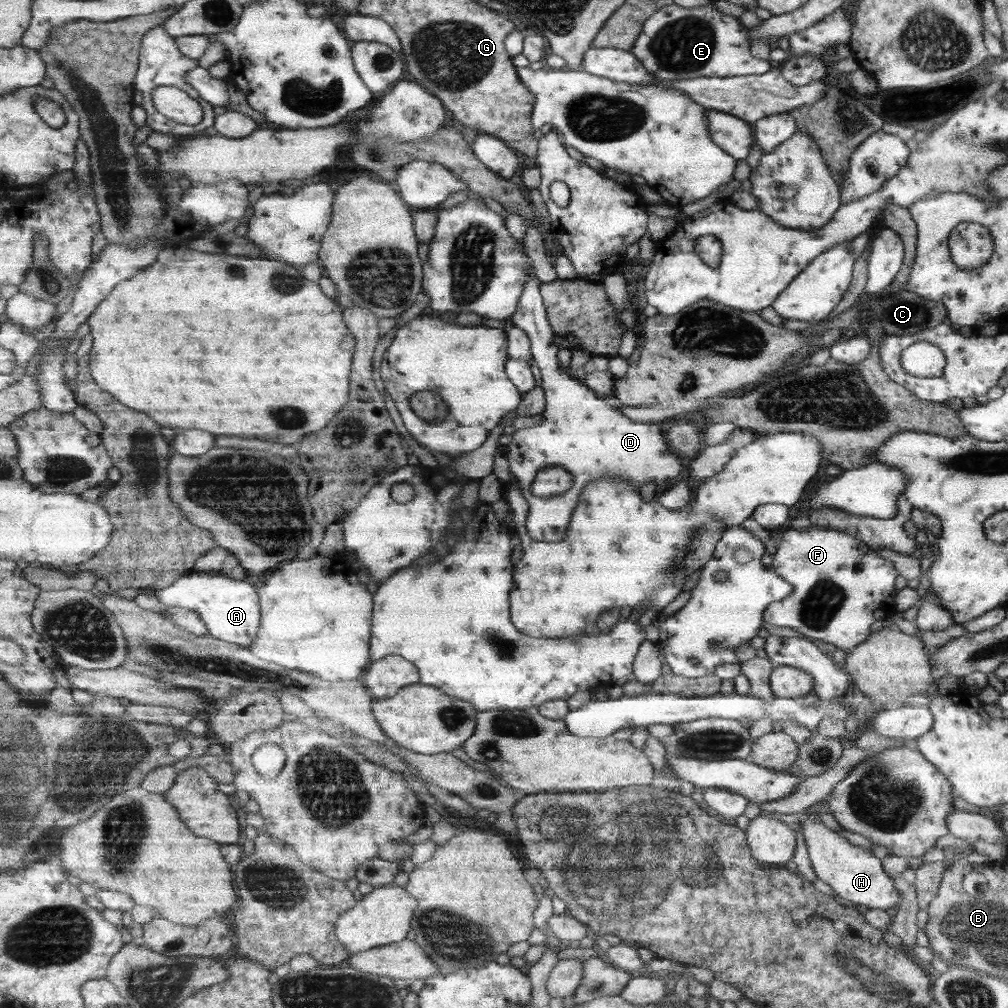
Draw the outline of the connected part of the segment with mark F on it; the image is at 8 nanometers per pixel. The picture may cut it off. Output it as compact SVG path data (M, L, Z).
M810 525L806 529L794 529L794 530L783 530L782 539L778 543L776 553L773 555L773 562L771 567L772 572L776 575L780 575L780 578L786 580L786 582L792 585L792 592L782 600L770 603L764 609L764 622L766 624L772 624L772 626L780 626L780 628L792 628L800 632L802 635L808 637L808 639L816 638L816 640L822 640L822 642L828 642L828 644L834 644L836 648L844 650L844 652L850 652L856 645L862 644L868 635L870 634L870 625L876 620L887 620L892 616L895 610L895 598L897 589L894 587L895 580L897 577L897 570L894 568L891 560L882 558L874 549L871 549L865 542L862 542L859 538L848 534L847 532L839 531L838 529L823 529L816 525Z

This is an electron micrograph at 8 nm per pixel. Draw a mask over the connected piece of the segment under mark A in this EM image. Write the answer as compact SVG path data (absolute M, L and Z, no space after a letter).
M194 570L171 587L156 590L155 594L168 607L188 607L198 611L208 623L211 634L226 642L250 648L260 635L260 627L263 626L263 605L259 584L254 579L238 580Z

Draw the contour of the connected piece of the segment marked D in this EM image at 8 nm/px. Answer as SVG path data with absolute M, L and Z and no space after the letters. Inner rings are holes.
M535 274L532 279L528 279L528 286L524 289L523 302L516 311L511 322L514 326L518 326L528 332L533 342L532 352L535 353L536 363L539 365L543 374L543 387L546 389L548 397L548 408L544 414L544 421L541 426L518 429L513 434L513 444L505 450L510 460L510 469L514 474L514 479L522 483L524 496L531 502L530 517L528 517L528 530L532 534L532 538L542 542L560 542L563 541L568 534L568 529L572 524L575 510L580 504L580 499L584 496L584 491L588 490L588 484L600 476L600 474L624 474L630 480L634 480L636 484L644 486L646 482L658 482L664 484L664 488L674 485L676 478L682 474L684 461L670 444L666 444L664 434L658 426L658 423L644 423L643 421L632 420L630 416L626 416L618 407L611 406L604 402L603 396L600 396L596 390L592 390L584 382L573 377L564 370L564 364L560 362L560 351L562 345L557 342L557 335L552 327L549 318L547 305L543 296L543 282ZM558 464L570 472L574 478L574 484L569 491L548 498L538 497L532 493L532 482L536 480L536 476L540 470L544 470L546 466Z

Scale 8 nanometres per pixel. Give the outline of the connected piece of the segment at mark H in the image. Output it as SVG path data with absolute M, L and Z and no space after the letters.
M814 808L806 811L801 820L808 856L817 878L829 884L838 899L845 903L861 904L868 909L892 908L899 900L899 890L893 878L884 872L881 859L868 849L851 844L844 836L826 828L820 818L822 815L819 809Z

